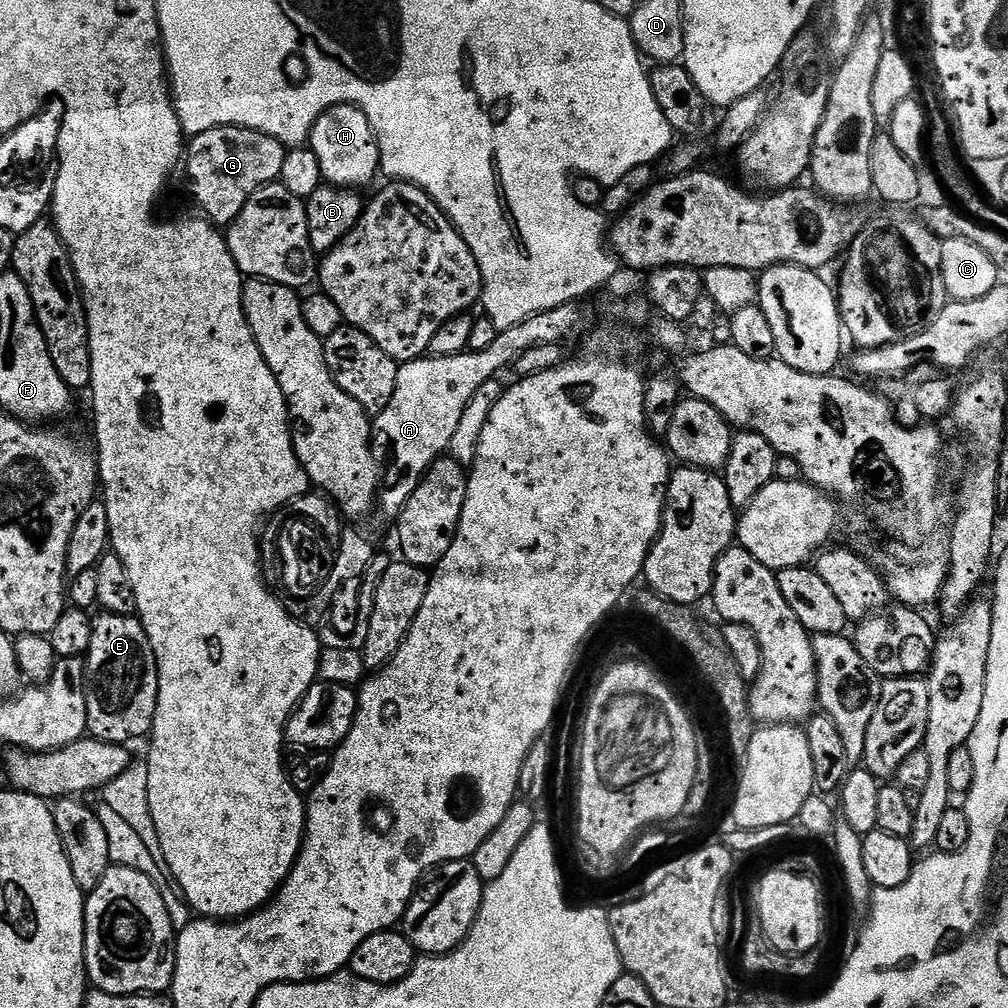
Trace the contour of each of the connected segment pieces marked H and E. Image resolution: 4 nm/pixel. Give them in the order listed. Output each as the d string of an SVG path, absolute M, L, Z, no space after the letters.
M339 104L323 112L318 122L314 122L308 144L318 158L318 166L322 166L322 174L329 185L364 190L380 172L380 151L370 118L366 118L364 111L353 104Z
M101 611L92 621L90 650L86 657L86 687L88 697L88 732L97 740L111 744L127 745L128 740L147 737L152 730L154 714L158 706L158 662L154 658L154 646L136 616L119 616Z

